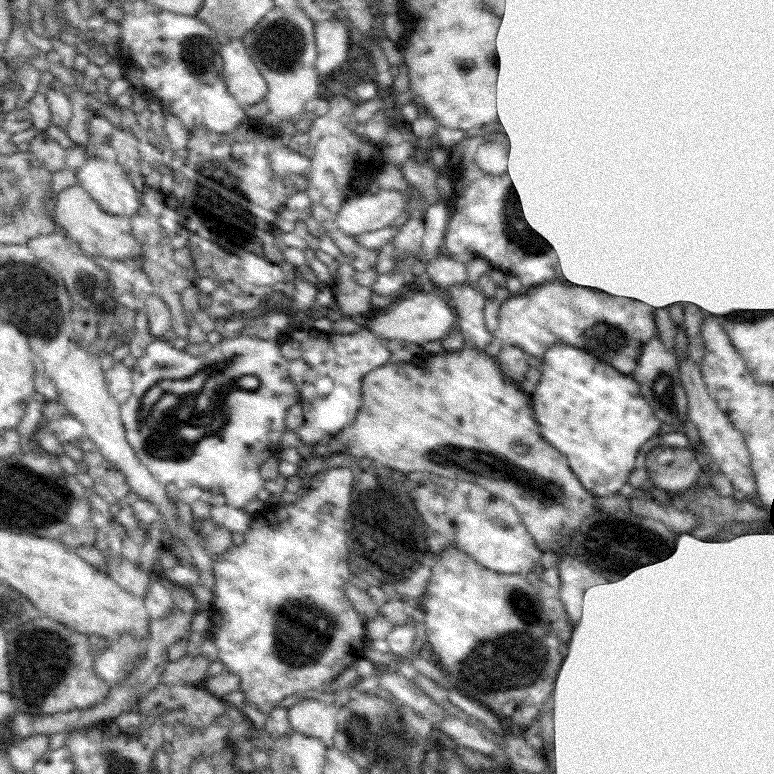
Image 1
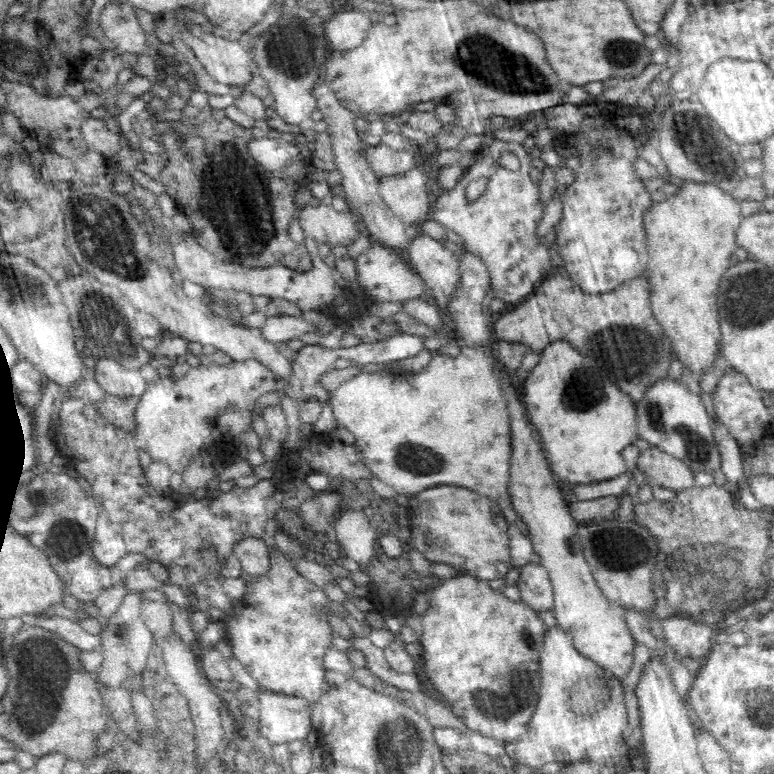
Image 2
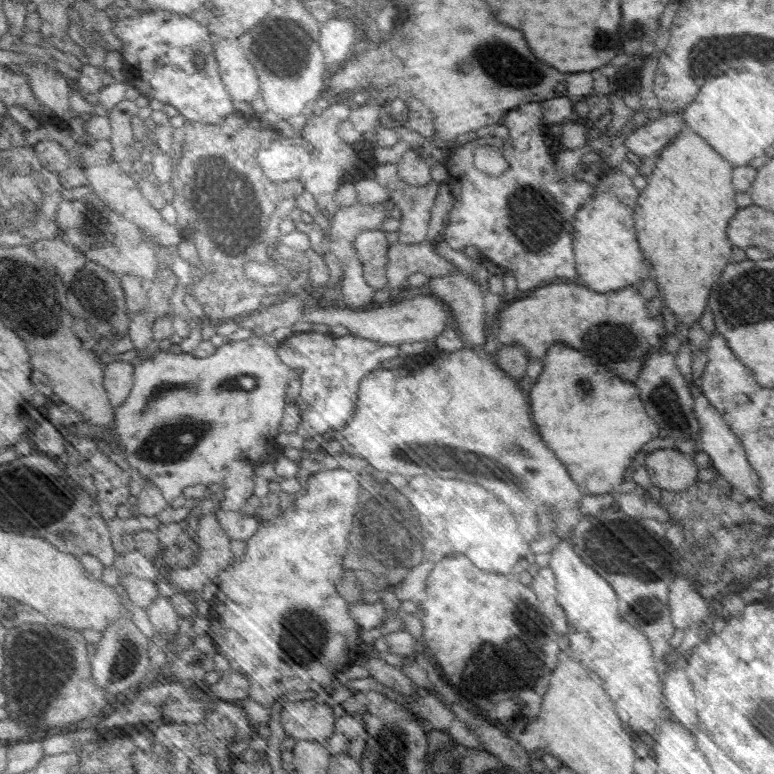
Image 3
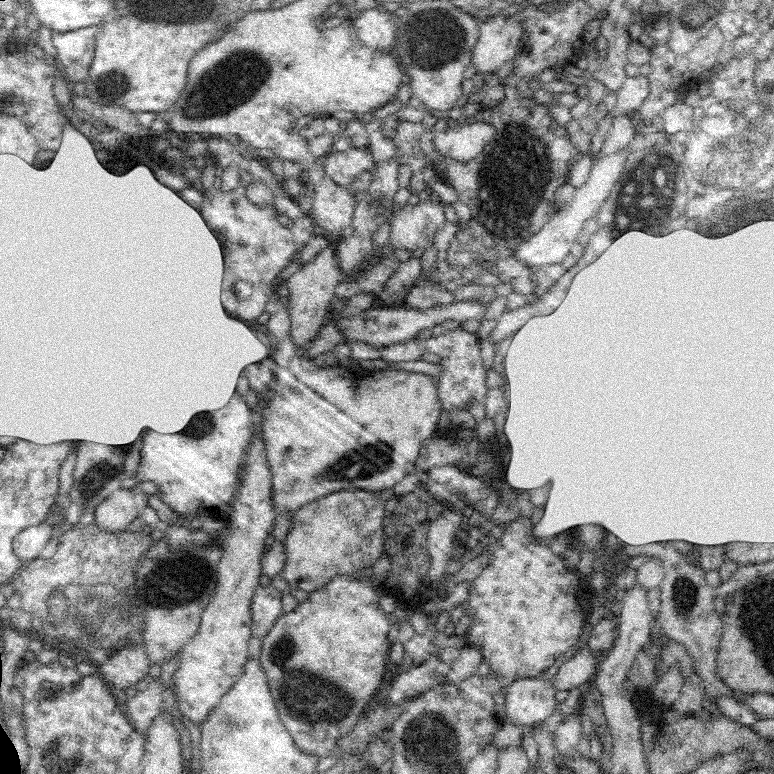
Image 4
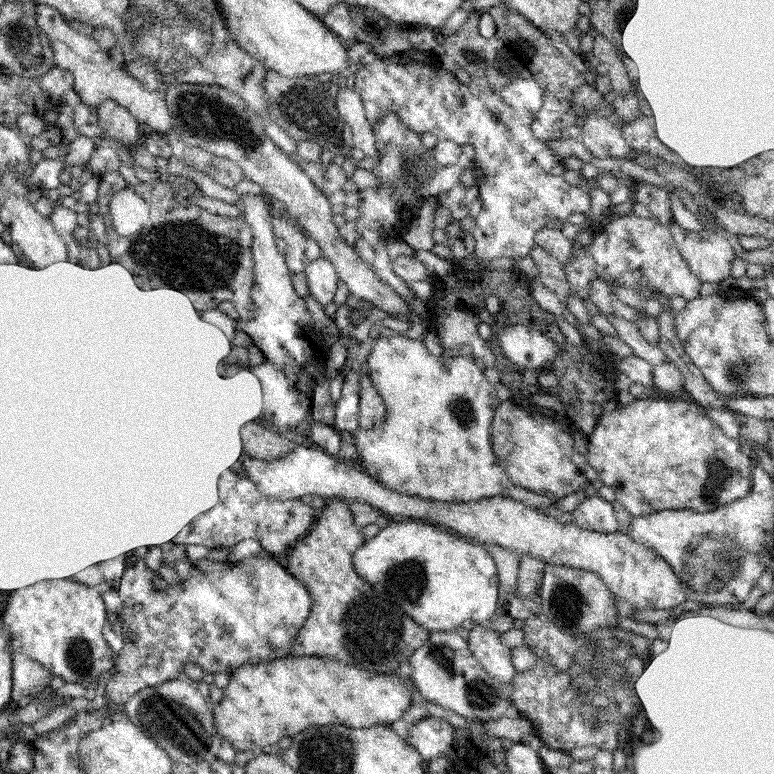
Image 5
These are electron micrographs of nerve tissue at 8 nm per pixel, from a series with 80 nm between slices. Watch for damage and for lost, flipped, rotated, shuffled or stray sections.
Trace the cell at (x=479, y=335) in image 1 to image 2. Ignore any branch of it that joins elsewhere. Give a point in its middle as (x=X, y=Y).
(x=439, y=269)

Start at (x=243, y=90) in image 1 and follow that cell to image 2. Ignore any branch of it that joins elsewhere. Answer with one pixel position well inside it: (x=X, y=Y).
(x=226, y=61)

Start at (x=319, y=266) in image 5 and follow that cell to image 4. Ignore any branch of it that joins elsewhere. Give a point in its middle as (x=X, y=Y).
(x=393, y=325)

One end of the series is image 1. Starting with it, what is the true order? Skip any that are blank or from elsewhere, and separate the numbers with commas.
1, 3, 4, 2, 5

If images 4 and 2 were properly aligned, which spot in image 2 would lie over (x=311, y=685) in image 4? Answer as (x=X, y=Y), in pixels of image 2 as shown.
(x=505, y=671)

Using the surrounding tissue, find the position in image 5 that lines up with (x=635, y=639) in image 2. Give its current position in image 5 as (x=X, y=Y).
(x=657, y=614)

